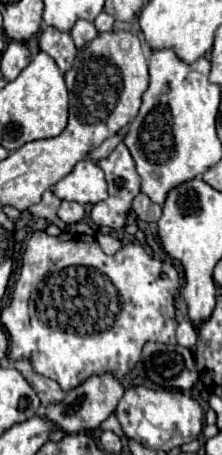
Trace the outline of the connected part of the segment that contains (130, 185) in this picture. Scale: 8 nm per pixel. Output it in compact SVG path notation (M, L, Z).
M119 144L107 158L97 162L97 166L105 172L109 198L93 206L91 220L97 226L121 230L125 226L127 212L131 210L131 202L139 194L141 184L141 178L135 170L135 160L131 158L127 146Z

